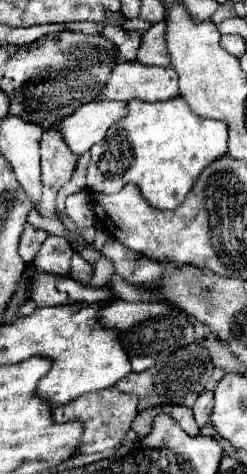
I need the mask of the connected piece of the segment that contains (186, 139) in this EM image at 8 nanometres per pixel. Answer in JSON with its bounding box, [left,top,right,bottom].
[87,96,227,210]

